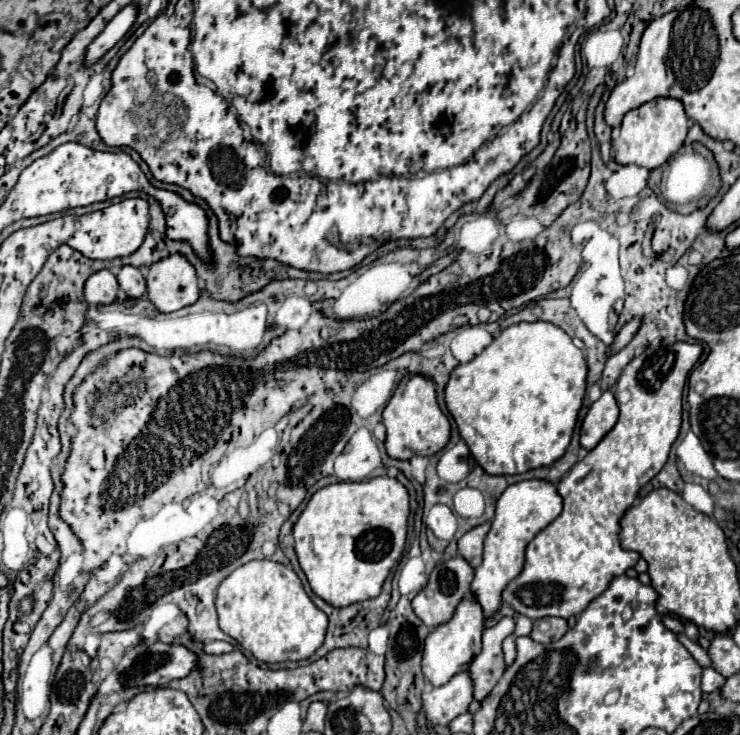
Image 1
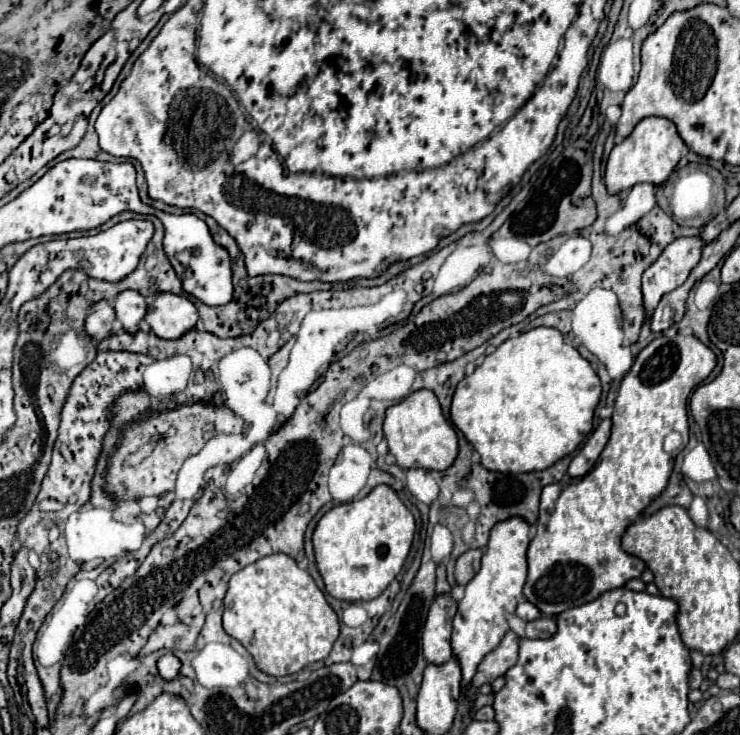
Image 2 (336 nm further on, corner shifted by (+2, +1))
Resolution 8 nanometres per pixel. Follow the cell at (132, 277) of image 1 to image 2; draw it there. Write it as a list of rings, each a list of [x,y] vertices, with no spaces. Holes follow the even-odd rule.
[[[122,291],[114,299],[114,311],[118,321],[128,333],[138,331],[140,319],[146,315],[146,299],[138,291]]]

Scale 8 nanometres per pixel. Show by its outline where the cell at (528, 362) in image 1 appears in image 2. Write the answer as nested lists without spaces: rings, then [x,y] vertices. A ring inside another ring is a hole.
[[[534,327],[526,333],[520,333],[516,339],[506,339],[494,353],[486,355],[484,363],[478,365],[474,369],[472,375],[466,375],[452,397],[452,407],[450,407],[450,419],[452,423],[464,433],[464,437],[472,443],[472,447],[480,453],[480,461],[488,471],[500,471],[500,473],[528,473],[528,471],[542,471],[550,465],[554,465],[558,459],[570,455],[572,451],[578,449],[578,445],[588,437],[588,433],[592,431],[592,419],[594,419],[594,409],[600,401],[600,379],[596,375],[596,371],[590,367],[590,363],[572,347],[562,339],[562,333],[554,327]]]

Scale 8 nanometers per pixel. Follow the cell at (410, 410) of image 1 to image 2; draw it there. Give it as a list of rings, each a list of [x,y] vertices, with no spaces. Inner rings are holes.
[[[418,389],[410,393],[406,399],[402,399],[400,403],[386,409],[384,435],[388,441],[390,453],[396,457],[396,465],[402,469],[420,467],[426,471],[430,469],[444,471],[452,465],[452,461],[458,455],[456,431],[444,419],[436,395],[426,389]]]

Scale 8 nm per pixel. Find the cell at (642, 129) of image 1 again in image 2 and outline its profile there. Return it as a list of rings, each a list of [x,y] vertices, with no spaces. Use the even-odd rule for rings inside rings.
[[[646,117],[642,119],[634,131],[618,145],[614,145],[614,149],[610,151],[610,157],[606,161],[606,173],[604,173],[604,181],[608,187],[608,193],[620,193],[624,189],[630,189],[636,183],[654,183],[660,185],[668,179],[668,175],[674,171],[674,167],[678,165],[680,157],[684,155],[686,145],[682,141],[682,137],[678,135],[676,125],[670,119],[664,117]]]

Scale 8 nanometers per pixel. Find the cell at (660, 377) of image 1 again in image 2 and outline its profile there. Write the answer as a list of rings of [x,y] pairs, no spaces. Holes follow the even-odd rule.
[[[656,337],[638,353],[632,369],[620,383],[612,413],[612,435],[608,445],[600,453],[594,469],[584,477],[564,479],[558,483],[550,483],[542,489],[540,517],[536,523],[536,535],[532,537],[528,547],[528,579],[524,585],[524,597],[532,605],[536,605],[542,615],[560,615],[570,607],[594,601],[604,591],[624,587],[626,581],[642,575],[646,563],[622,551],[622,533],[640,515],[640,511],[664,491],[672,473],[674,457],[689,441],[686,401],[694,387],[704,381],[714,367],[716,355],[698,337]]]

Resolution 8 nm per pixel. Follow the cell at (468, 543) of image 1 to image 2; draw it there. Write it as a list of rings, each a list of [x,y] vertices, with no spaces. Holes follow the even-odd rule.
[[[468,549],[466,553],[462,553],[456,561],[456,571],[454,571],[456,581],[466,585],[478,573],[480,559],[482,559],[482,549]]]

